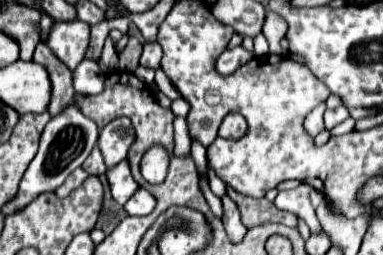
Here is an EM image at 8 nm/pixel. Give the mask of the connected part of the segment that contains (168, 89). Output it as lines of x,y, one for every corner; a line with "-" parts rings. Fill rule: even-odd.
162,69
156,71
156,85
158,85
158,89
160,89
164,95
168,95
170,99
178,99
178,97
180,97
180,93
176,91
176,87
170,83
170,79
166,77
166,73
164,73

